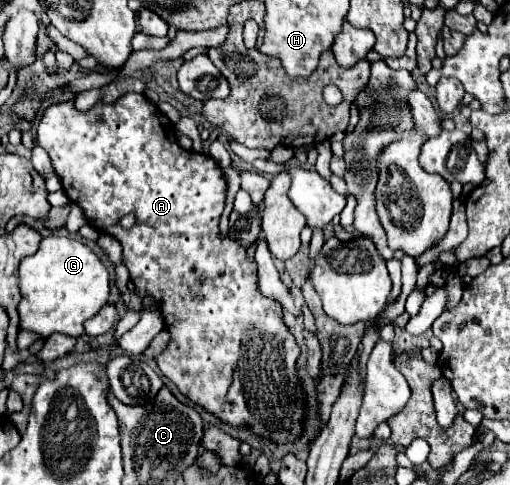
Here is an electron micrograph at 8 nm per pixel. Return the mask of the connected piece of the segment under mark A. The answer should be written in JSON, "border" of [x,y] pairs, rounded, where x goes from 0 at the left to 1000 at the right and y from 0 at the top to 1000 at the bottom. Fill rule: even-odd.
{"border":[[[253,190],[253,194],[241,194],[241,202],[233,202],[222,214],[190,210],[186,219],[178,219],[167,231],[151,227],[143,214],[147,214],[147,206],[139,202],[131,210],[104,214],[104,219],[96,219],[88,227],[88,235],[84,235],[84,243],[80,243],[76,260],[73,260],[69,297],[92,309],[92,318],[100,326],[100,338],[104,338],[104,351],[116,363],[116,371],[124,379],[124,392],[131,396],[135,412],[163,429],[167,449],[194,478],[218,482],[237,499],[237,507],[241,507],[241,544],[249,548],[273,610],[280,614],[284,606],[296,606],[304,619],[312,619],[316,647],[320,647],[324,668],[327,668],[324,676],[335,685],[335,705],[331,705],[327,722],[316,734],[308,734],[312,763],[351,800],[351,808],[359,816],[367,816],[382,833],[398,837],[406,849],[422,854],[437,870],[449,870],[457,878],[484,878],[500,895],[527,899],[527,903],[535,903],[543,911],[567,911],[567,907],[582,903],[590,895],[590,862],[594,862],[590,804],[582,800],[582,779],[578,779],[578,742],[586,734],[586,718],[582,718],[575,693],[567,689],[567,680],[563,680],[559,664],[555,664],[551,631],[539,619],[516,614],[504,602],[504,544],[500,544],[500,536],[484,532],[480,511],[469,507],[469,499],[453,499],[453,491],[429,491],[429,445],[433,445],[437,425],[441,425],[441,388],[445,388],[445,379],[437,371],[437,355],[425,342],[425,334],[414,322],[371,313],[371,309],[355,305],[347,297],[339,256],[284,194]],[[253,437],[261,437],[269,445],[269,462],[257,474],[245,474],[245,470],[233,466],[233,449],[253,441]]]}

